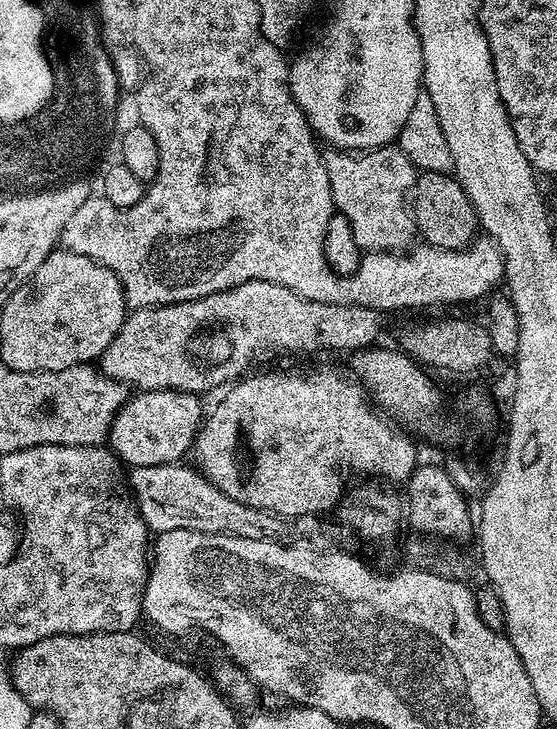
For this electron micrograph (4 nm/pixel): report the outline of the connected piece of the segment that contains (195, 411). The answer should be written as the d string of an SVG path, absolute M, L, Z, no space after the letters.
M173 388L140 392L129 399L114 418L110 433L111 451L132 468L183 461L184 455L193 451L196 435L206 419L206 408L200 405L200 400L195 392L176 392Z

